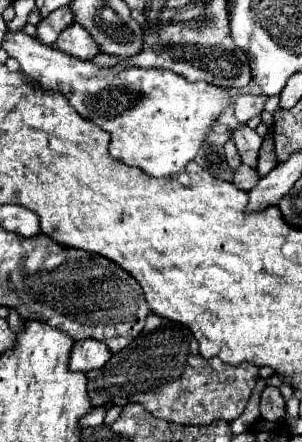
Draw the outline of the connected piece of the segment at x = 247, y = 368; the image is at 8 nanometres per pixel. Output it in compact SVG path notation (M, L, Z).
M150 313L146 317L144 331L120 353L112 355L112 359L106 363L106 367L90 371L90 399L92 405L124 405L124 403L142 403L146 411L150 411L154 417L180 423L180 425L208 425L210 421L224 419L234 421L242 415L250 393L258 379L258 367L252 363L240 363L232 367L232 379L228 377L228 365L224 365L218 359L204 359L198 353L196 339L190 333L188 327L174 323L170 319L164 319L160 315Z

